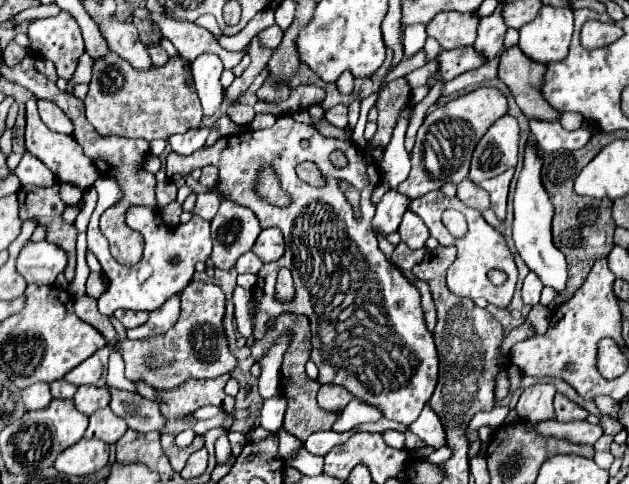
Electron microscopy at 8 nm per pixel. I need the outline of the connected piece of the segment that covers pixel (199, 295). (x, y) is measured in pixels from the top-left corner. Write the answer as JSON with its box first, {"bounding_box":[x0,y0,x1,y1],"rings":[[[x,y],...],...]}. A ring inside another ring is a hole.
{"bounding_box":[75,281,237,391],"rings":[[[191,281],[187,289],[183,289],[183,309],[179,321],[163,335],[153,335],[137,341],[119,341],[115,329],[111,331],[109,317],[99,313],[97,301],[89,295],[83,295],[75,301],[75,315],[95,327],[107,339],[107,343],[113,343],[113,347],[119,349],[125,363],[125,377],[129,381],[143,381],[153,389],[169,391],[189,379],[215,379],[237,369],[237,359],[229,351],[223,329],[225,303],[225,295],[217,285]]]}

